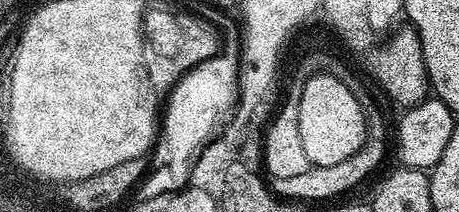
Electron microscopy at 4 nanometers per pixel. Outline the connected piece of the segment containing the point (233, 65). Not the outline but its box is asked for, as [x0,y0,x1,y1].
[148,49,239,190]

